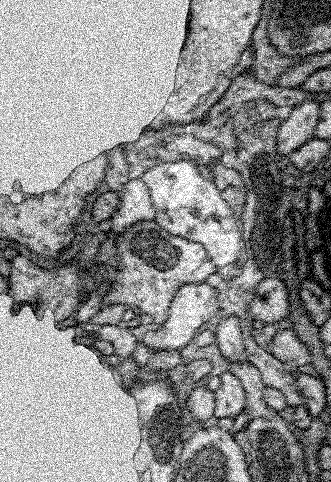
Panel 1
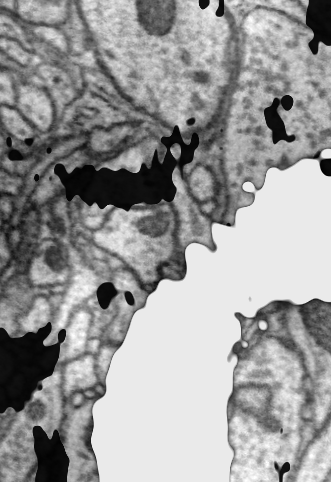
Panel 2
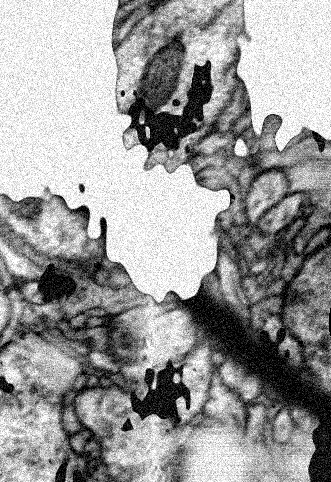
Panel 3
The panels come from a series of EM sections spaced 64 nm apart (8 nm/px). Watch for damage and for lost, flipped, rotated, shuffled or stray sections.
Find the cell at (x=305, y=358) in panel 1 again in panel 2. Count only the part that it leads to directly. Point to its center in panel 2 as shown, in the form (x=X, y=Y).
(x=39, y=318)

